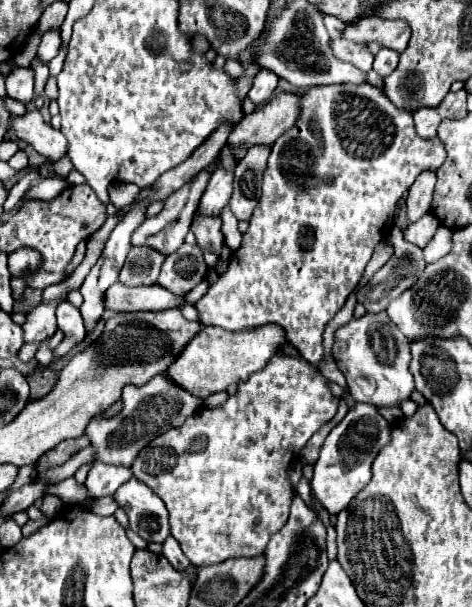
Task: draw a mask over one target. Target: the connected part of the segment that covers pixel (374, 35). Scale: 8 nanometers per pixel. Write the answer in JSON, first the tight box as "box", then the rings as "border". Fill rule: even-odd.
{"box":[341,16,411,52],"border":[[[377,16],[357,18],[345,24],[341,36],[351,42],[379,42],[383,48],[403,52],[407,48],[407,38],[411,30],[405,20],[381,20]]]}

